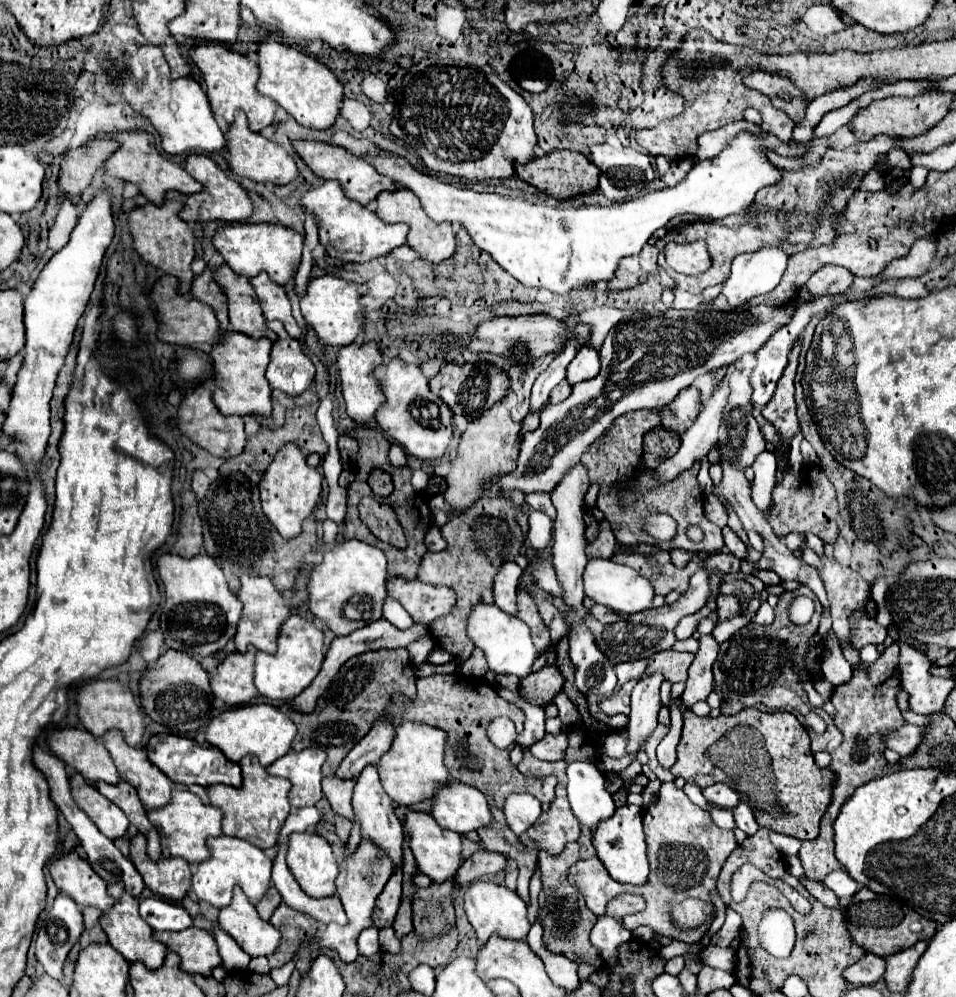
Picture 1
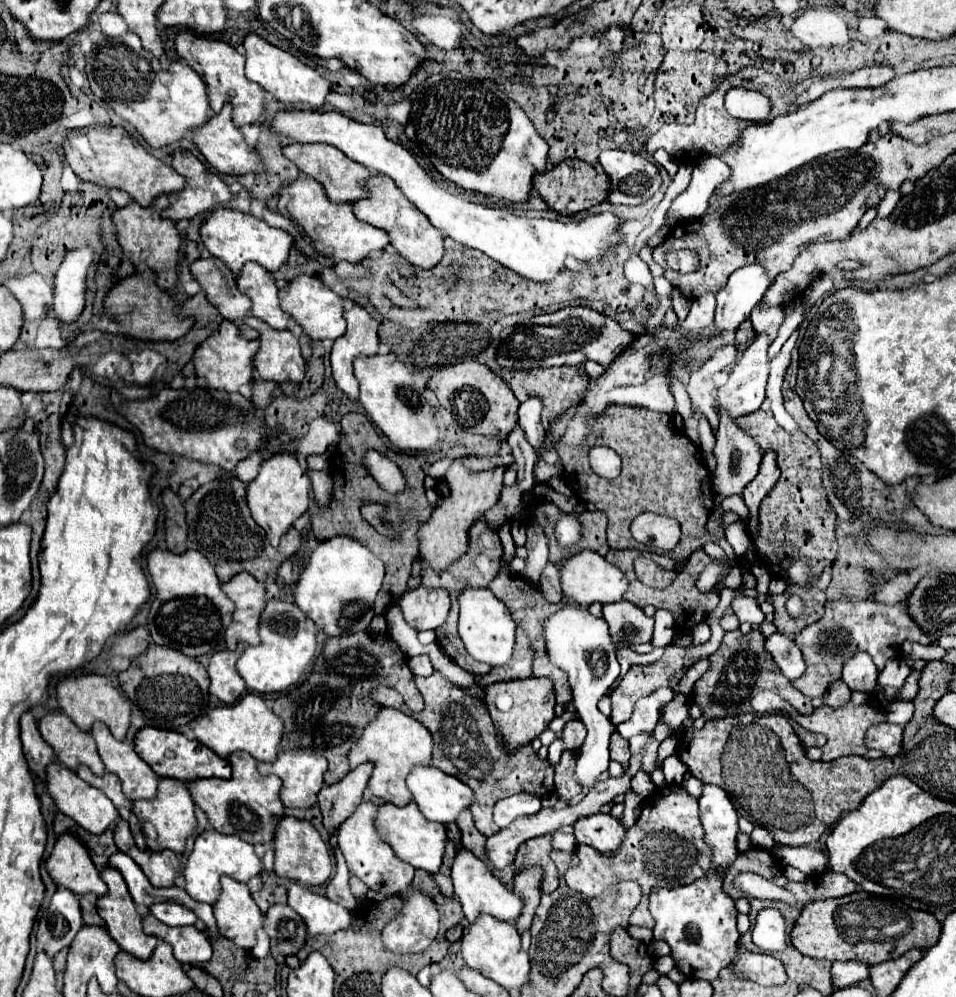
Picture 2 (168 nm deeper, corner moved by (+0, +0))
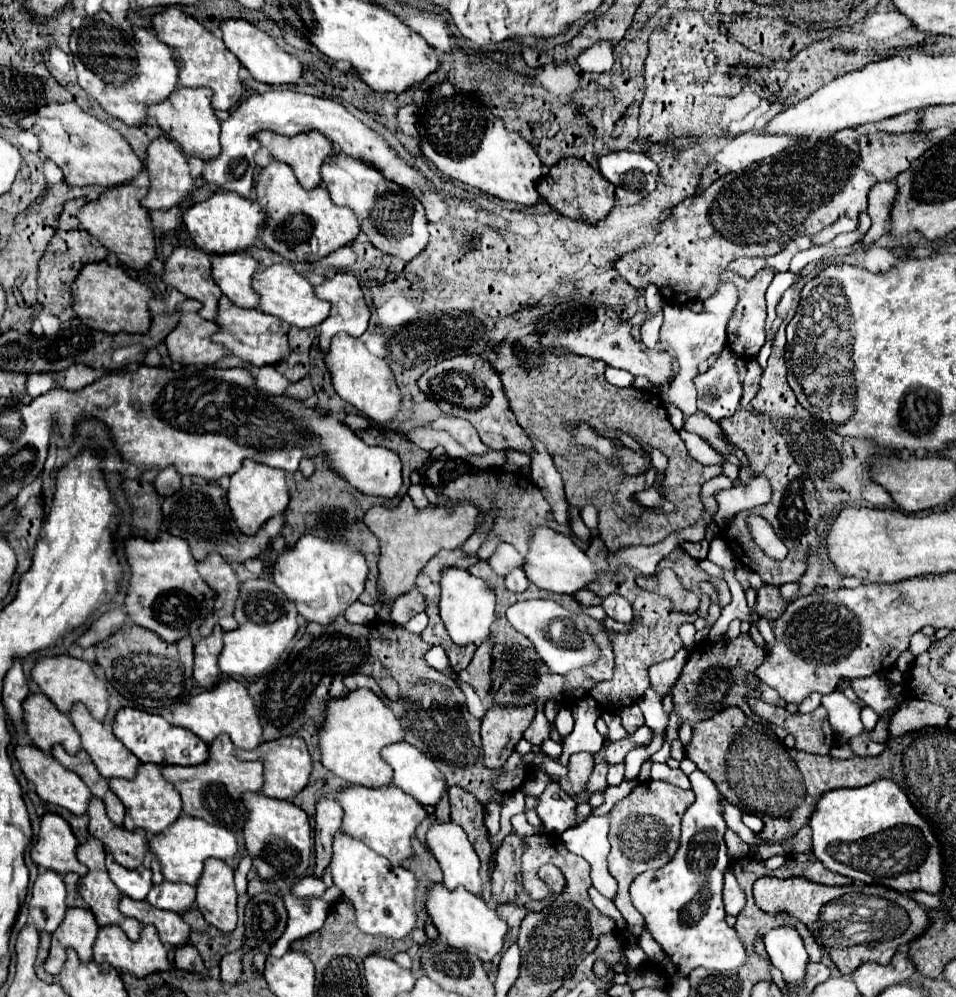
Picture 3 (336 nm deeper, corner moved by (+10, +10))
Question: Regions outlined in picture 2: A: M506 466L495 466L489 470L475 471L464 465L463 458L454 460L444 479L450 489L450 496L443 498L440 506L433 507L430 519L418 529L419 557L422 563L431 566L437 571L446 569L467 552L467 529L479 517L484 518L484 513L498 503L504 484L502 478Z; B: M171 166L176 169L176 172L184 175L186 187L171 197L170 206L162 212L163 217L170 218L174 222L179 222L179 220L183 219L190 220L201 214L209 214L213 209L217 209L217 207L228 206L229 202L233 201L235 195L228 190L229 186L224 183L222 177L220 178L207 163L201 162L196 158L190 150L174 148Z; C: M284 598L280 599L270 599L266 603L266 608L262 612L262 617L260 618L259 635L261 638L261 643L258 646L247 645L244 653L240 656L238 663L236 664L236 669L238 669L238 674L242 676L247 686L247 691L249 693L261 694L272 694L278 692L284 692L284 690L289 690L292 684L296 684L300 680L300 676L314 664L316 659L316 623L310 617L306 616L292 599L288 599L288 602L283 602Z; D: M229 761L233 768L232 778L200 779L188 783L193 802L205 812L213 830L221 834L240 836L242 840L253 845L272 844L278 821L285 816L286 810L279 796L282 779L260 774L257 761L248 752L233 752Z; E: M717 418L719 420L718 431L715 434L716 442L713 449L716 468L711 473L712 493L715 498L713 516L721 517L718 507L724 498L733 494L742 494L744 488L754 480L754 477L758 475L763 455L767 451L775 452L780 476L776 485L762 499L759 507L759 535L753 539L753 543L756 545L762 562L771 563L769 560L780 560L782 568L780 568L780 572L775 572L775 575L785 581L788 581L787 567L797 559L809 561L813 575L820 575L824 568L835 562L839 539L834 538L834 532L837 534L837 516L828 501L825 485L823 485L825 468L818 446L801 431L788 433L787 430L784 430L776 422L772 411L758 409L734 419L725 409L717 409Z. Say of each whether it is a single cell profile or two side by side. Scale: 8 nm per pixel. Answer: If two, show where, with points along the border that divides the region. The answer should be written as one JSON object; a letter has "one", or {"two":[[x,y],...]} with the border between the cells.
{"A":"one","B":"one","C":"one","D":"one","E":{"two":[[737,419],[736,422],[757,442],[763,454]]}}

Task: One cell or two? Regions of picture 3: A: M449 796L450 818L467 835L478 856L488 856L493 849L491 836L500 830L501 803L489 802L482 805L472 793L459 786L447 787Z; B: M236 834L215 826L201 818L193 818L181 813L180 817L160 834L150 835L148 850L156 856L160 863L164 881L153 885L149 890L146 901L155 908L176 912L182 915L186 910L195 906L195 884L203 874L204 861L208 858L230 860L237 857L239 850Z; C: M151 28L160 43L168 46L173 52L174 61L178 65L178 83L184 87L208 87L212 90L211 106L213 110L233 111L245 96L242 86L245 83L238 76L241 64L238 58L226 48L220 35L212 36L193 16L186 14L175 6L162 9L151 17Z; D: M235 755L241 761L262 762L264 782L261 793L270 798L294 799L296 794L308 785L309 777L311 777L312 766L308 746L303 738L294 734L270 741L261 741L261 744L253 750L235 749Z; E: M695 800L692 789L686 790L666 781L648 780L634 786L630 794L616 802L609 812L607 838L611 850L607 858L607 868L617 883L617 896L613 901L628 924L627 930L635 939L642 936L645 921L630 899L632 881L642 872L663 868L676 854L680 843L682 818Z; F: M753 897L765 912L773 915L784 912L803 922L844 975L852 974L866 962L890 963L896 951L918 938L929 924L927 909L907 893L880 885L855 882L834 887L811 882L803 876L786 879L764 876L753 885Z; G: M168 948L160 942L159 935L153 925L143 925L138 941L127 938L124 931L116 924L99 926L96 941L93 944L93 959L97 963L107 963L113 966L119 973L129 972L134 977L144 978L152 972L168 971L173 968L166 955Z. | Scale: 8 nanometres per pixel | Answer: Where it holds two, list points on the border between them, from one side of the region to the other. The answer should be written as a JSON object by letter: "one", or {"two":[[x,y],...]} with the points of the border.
{"A":{"two":[[485,805],[483,822],[490,837]]},"B":{"two":[[164,880],[183,881],[194,886]]},"C":"one","D":"one","E":"one","F":"one","G":"one"}

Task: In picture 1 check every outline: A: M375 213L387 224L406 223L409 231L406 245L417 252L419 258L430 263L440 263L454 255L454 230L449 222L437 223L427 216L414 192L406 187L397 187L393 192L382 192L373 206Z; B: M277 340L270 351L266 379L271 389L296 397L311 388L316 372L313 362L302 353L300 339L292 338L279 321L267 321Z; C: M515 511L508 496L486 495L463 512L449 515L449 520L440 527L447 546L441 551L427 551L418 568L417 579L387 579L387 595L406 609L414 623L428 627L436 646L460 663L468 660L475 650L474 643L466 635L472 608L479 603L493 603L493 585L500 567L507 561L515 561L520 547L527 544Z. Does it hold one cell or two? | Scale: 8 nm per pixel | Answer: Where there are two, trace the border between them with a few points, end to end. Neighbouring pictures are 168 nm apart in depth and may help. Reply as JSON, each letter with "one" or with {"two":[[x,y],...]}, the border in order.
{"A":"one","B":"one","C":{"two":[[417,579],[435,585],[446,585],[456,596],[449,612],[436,617],[427,626]]}}

